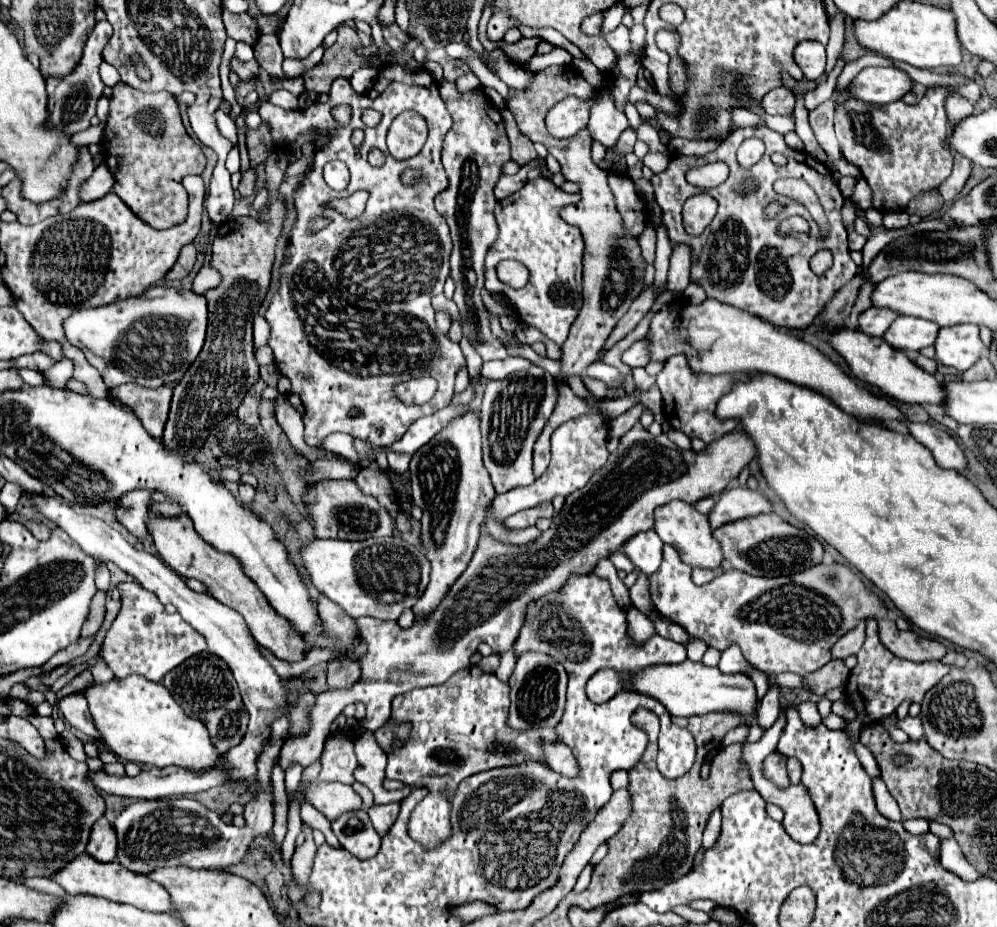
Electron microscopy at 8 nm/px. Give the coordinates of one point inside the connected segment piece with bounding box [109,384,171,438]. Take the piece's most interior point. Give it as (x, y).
(151, 405)

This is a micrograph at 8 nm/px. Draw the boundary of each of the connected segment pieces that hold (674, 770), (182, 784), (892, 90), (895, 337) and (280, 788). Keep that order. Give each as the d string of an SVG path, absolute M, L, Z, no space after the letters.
M675 726L677 730L659 732L659 756L657 766L665 778L683 776L695 760L695 740L689 730Z
M145 766L137 776L113 776L105 772L89 772L87 780L95 784L97 790L103 790L107 794L125 796L125 798L137 798L137 800L155 800L155 798L177 798L185 794L195 794L201 790L209 790L213 786L221 786L221 778L217 772L209 772L209 776L189 776L189 772L181 768L153 768Z
M865 68L851 84L851 96L869 104L891 104L911 92L913 80L899 68Z
M899 316L891 326L889 332L885 332L885 342L897 350L921 350L927 346L933 346L939 334L939 326L915 318L915 316Z
M279 756L275 760L271 779L275 797L272 833L276 845L280 848L287 833L289 801L286 795L284 771L279 765Z

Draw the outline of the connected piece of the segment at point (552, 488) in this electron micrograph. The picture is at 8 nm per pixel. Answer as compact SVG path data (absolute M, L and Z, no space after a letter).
M601 414L595 416L581 416L577 420L565 422L561 428L557 428L557 432L553 432L553 440L551 440L551 464L547 468L547 472L537 478L531 486L523 486L523 488L513 488L501 496L495 496L493 500L493 508L489 512L489 518L507 518L519 510L525 508L533 508L545 500L553 500L555 496L569 496L575 490L583 488L589 478L605 466L609 452L605 448L607 442L607 430L609 430L609 420Z

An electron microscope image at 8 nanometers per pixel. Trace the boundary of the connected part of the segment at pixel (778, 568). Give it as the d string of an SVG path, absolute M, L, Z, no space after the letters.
M777 514L729 522L725 526L715 528L713 536L721 542L725 562L753 576L787 576L793 572L801 572L801 568L809 568L823 560L821 542L805 530L799 530L793 524L785 522Z

